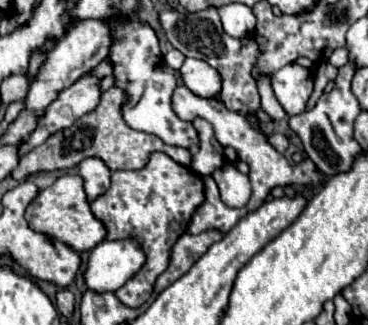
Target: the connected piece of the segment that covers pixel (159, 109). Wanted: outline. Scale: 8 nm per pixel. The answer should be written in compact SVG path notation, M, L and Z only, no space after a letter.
M131 17L131 21L125 25L117 23L113 35L115 43L109 61L115 63L115 85L129 95L129 101L123 105L123 117L127 125L159 137L167 145L195 149L199 135L193 123L179 119L171 107L171 95L177 87L177 79L173 73L163 71L163 57L155 31L149 25L141 25L137 17Z

